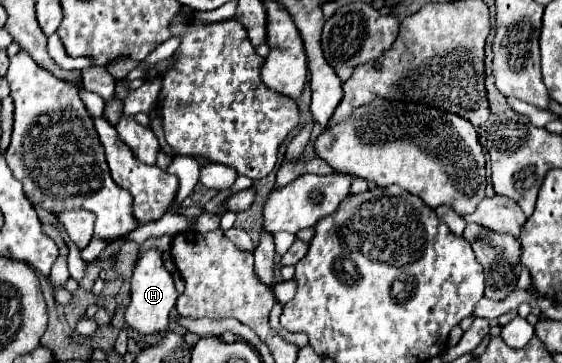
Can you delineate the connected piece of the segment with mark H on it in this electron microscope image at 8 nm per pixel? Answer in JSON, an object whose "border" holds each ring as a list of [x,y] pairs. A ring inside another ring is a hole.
{"border":[[[156,249],[146,251],[138,257],[134,273],[132,273],[132,291],[130,291],[130,305],[126,307],[124,321],[130,329],[140,335],[166,335],[170,323],[170,311],[174,309],[178,295],[174,289],[172,275],[166,271],[162,257]]]}

